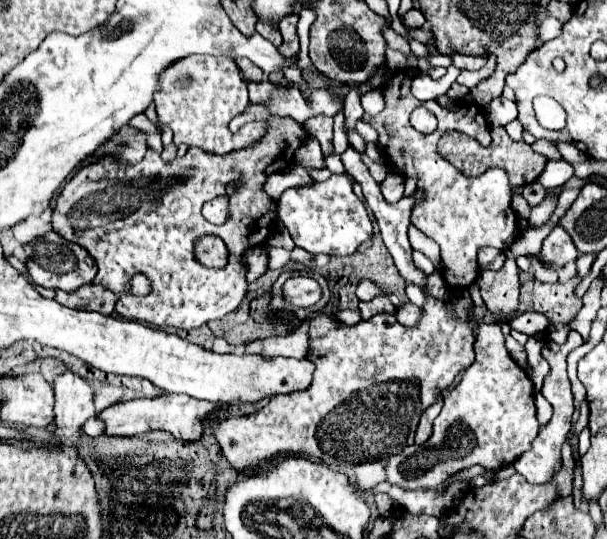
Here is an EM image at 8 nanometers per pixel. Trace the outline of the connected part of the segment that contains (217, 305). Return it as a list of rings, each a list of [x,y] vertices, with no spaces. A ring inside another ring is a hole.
[[[249,103],[249,107],[229,121],[229,129],[237,131],[241,125],[249,121],[269,121],[269,131],[263,141],[259,141],[255,147],[227,153],[227,155],[215,155],[199,147],[191,147],[181,159],[173,159],[165,163],[159,153],[155,153],[151,147],[147,149],[145,157],[137,163],[123,163],[117,157],[105,157],[95,163],[85,165],[79,169],[73,179],[65,185],[61,195],[57,197],[57,207],[53,211],[53,229],[61,237],[79,243],[85,247],[91,257],[99,265],[99,273],[95,275],[93,283],[99,283],[103,287],[111,287],[119,295],[117,301],[117,313],[121,317],[149,323],[153,327],[179,327],[179,329],[195,329],[205,325],[211,319],[221,319],[227,313],[235,311],[239,303],[243,301],[247,293],[247,277],[245,277],[245,263],[243,255],[247,249],[259,245],[265,241],[269,231],[277,223],[277,201],[271,199],[265,191],[265,179],[271,173],[277,173],[289,165],[293,165],[295,151],[309,141],[313,135],[307,131],[305,123],[297,123],[291,117],[279,117],[273,115],[267,105],[255,105]],[[233,185],[235,193],[229,197],[231,217],[223,225],[211,225],[203,219],[201,207],[203,203],[215,199],[217,195],[225,195],[225,187]],[[201,235],[217,235],[225,241],[229,247],[229,263],[223,269],[209,269],[195,261],[193,257],[193,245]],[[145,273],[151,279],[151,295],[135,297],[127,293],[127,283],[131,275]]]

